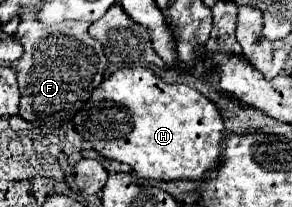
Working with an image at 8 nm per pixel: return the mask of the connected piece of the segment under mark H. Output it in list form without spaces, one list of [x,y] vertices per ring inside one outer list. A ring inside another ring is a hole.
[[[122,67],[118,69],[116,73],[112,73],[108,79],[104,79],[100,83],[100,87],[96,91],[92,91],[88,103],[84,103],[84,107],[74,115],[74,127],[76,131],[92,143],[92,149],[96,153],[100,153],[102,157],[106,159],[114,159],[114,161],[120,161],[120,163],[126,163],[132,167],[132,171],[136,173],[136,177],[140,179],[160,179],[160,181],[172,181],[172,179],[200,179],[206,171],[210,169],[216,169],[218,167],[218,155],[220,155],[220,141],[224,139],[224,121],[222,121],[222,115],[218,111],[218,107],[208,101],[202,93],[198,93],[196,89],[188,87],[188,85],[180,85],[180,83],[164,83],[162,79],[158,79],[150,69],[146,67]]]

